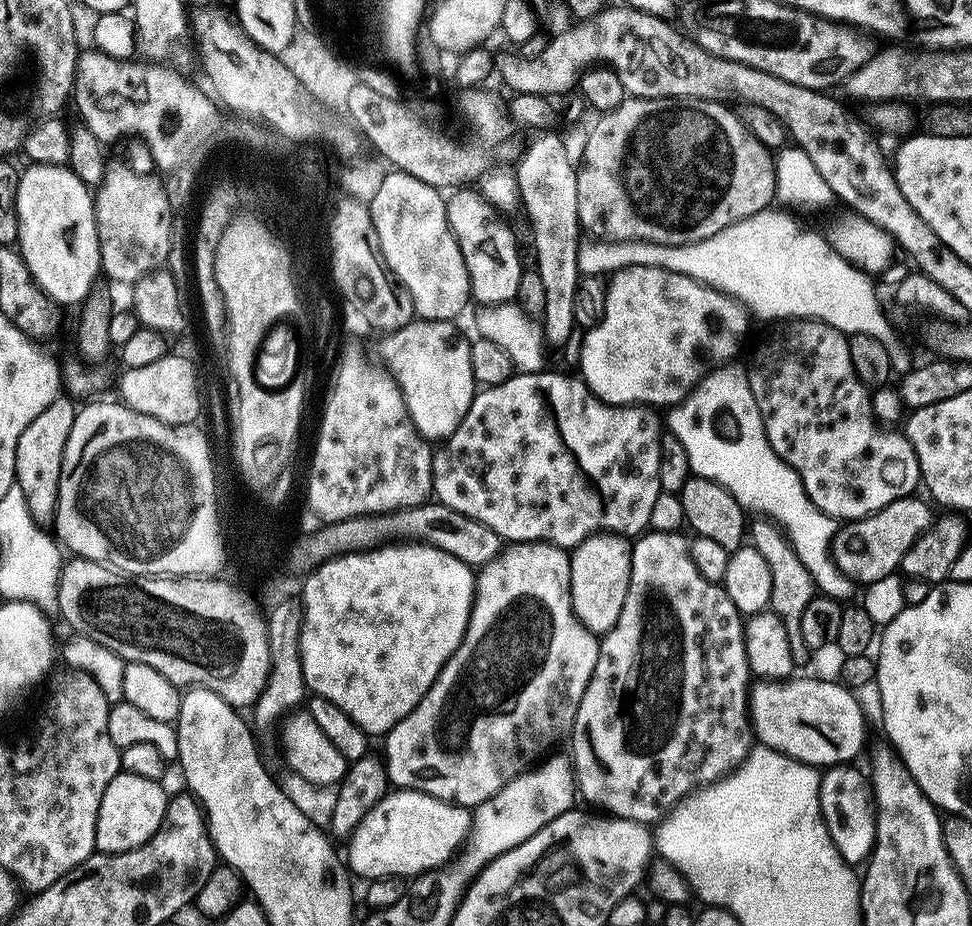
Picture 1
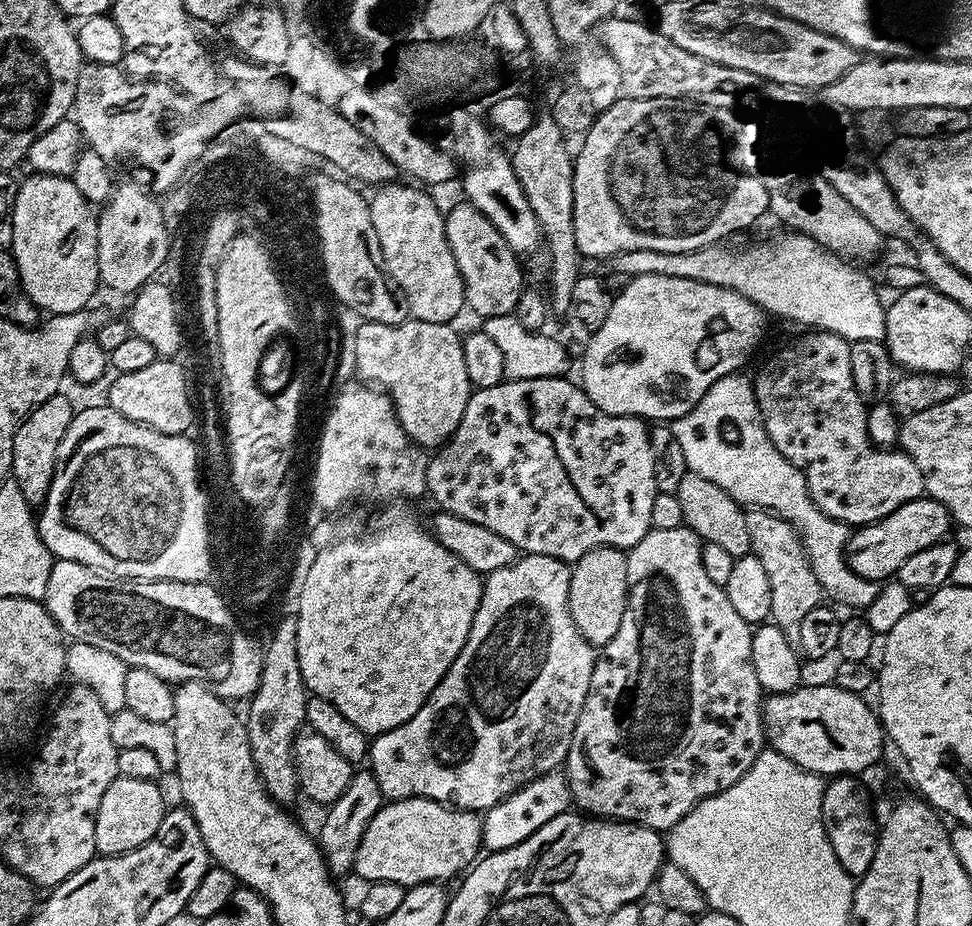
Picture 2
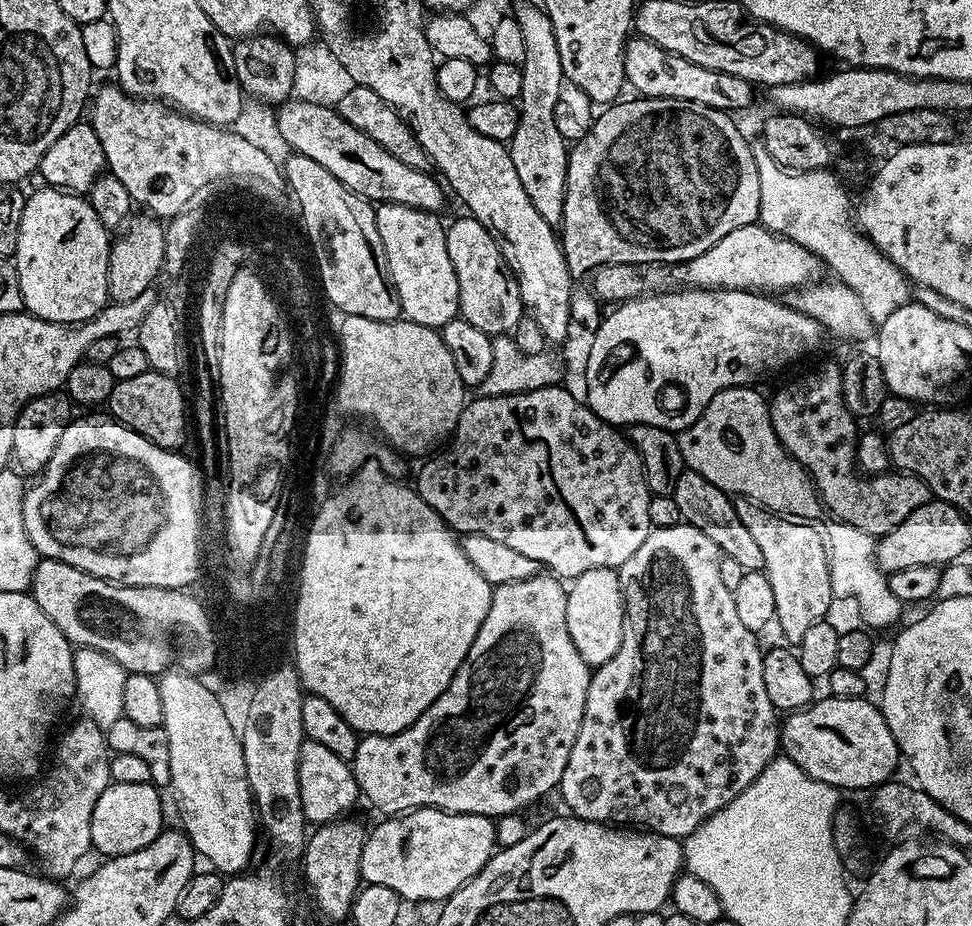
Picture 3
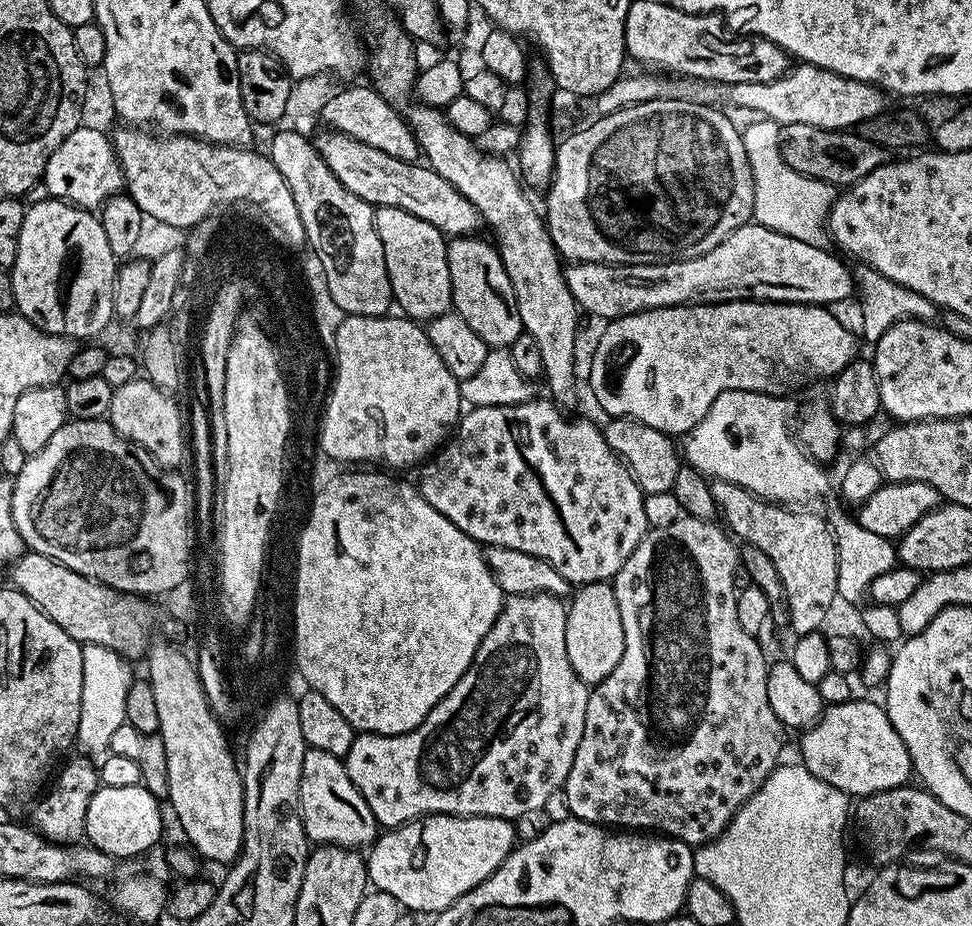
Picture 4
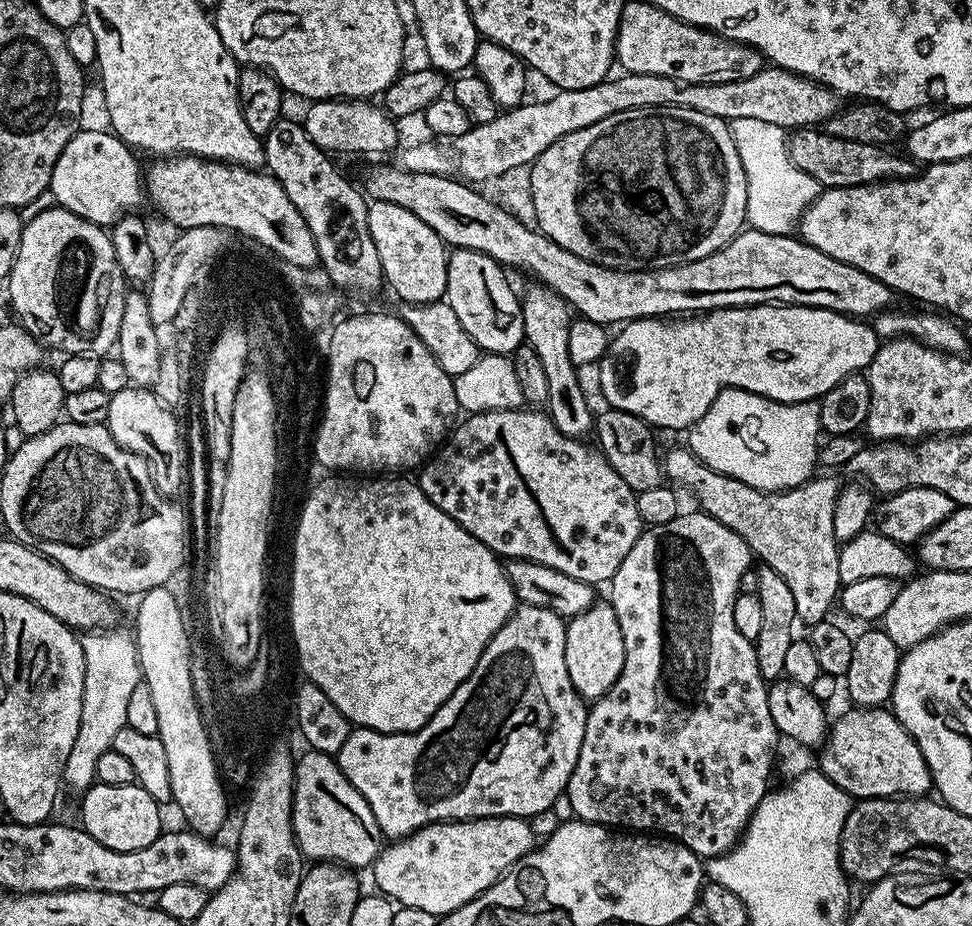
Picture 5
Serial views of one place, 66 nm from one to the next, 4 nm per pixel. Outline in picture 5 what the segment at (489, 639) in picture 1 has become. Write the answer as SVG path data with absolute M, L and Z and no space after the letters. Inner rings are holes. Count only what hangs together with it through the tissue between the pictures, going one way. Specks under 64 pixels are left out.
M520 604L512 617L504 623L490 638L486 650L482 650L482 658L478 658L478 666L468 675L446 698L446 702L416 732L403 734L385 734L375 732L373 728L353 727L352 732L346 738L340 752L335 753L334 759L340 765L342 774L366 798L374 818L378 822L381 833L388 838L403 838L411 835L428 824L443 824L450 820L474 820L482 816L519 816L521 818L533 818L540 816L556 799L565 795L570 774L574 774L574 766L578 762L578 754L582 750L582 734L586 730L586 718L588 708L586 702L574 690L570 682L570 670L566 670L566 620L565 617L554 614L554 610L546 610L542 606L530 606Z

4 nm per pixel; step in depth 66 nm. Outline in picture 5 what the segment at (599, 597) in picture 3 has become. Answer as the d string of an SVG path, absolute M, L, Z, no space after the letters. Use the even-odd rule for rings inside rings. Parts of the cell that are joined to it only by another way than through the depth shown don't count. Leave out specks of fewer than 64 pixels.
M594 603L582 614L567 621L566 670L570 670L570 682L585 702L601 700L610 690L610 686L618 682L618 674L622 674L623 665L622 626L618 626L618 614L614 614L611 603Z

